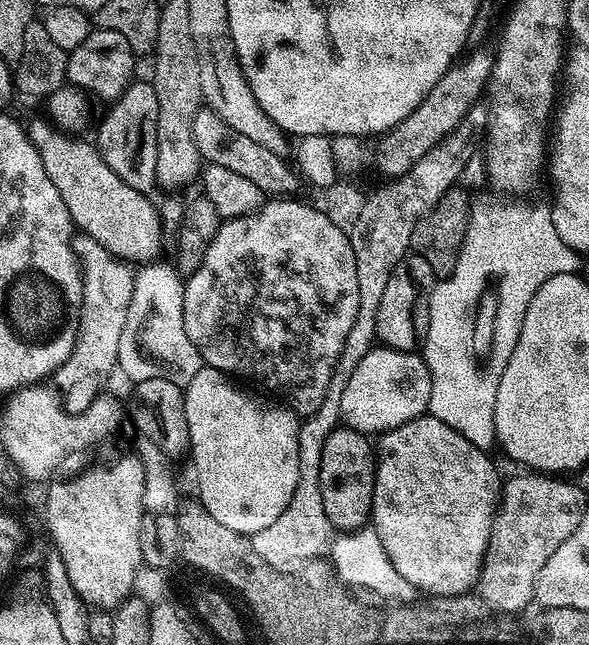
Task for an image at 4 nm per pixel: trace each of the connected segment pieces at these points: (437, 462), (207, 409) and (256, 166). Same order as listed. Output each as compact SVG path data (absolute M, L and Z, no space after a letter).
M425 414L383 433L375 445L376 477L371 527L384 547L395 575L421 588L429 597L462 595L477 587L484 555L492 537L492 523L502 495L502 476L496 473L489 453L471 444L446 422Z
M200 366L200 369L193 374L192 381L190 381L189 384L186 384L186 387L184 388L184 405L186 406L186 422L190 426L190 457L192 456L192 464L196 467L196 484L200 487L198 499L200 503L204 505L205 510L207 510L210 514L214 514L214 518L218 518L218 522L222 522L222 526L230 526L230 530L234 530L235 532L251 534L258 530L266 530L266 526L270 526L270 522L274 522L274 518L278 518L278 514L282 514L282 510L286 510L286 506L290 502L290 494L294 494L294 486L298 486L298 430L300 429L300 420L296 413L283 403L272 402L276 404L267 404L266 401L259 400L258 397L251 396L250 393L243 392L240 388L235 388L235 386L231 383L235 384L227 375L225 375L225 373L220 372L218 369Z
M202 106L194 114L194 146L198 146L198 154L205 165L226 166L226 170L234 170L234 174L242 174L242 178L254 182L254 186L269 197L295 193L292 191L296 188L297 175L288 170L288 162L274 150L266 150L266 146L258 146L258 142L246 138L246 134L226 126L213 108Z

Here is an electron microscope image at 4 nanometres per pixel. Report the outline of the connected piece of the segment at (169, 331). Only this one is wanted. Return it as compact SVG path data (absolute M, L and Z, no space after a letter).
M153 262L145 264L135 273L134 294L126 314L126 326L122 326L122 338L118 342L118 361L124 362L131 352L184 352L192 348L184 325L185 281L171 263Z

